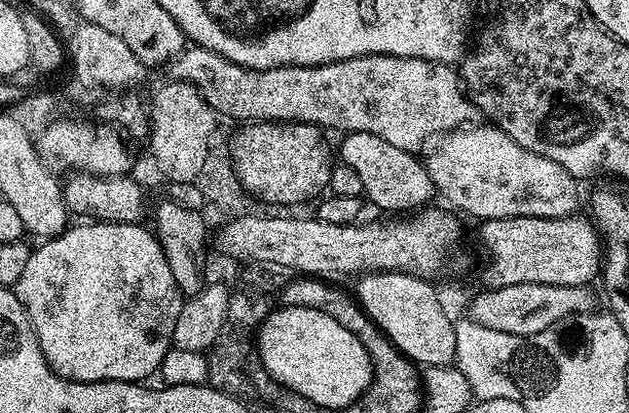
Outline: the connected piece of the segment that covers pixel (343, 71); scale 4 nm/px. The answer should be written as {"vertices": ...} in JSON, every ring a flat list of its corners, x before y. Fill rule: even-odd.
{"vertices":[[190,45,168,63,168,70,172,81,186,82,201,91,203,100,222,119,234,118,237,124,306,122,326,131,371,132,371,136,410,152,420,151,421,145,451,130,462,129,475,115,460,73,452,65,422,58,368,54,322,66,256,70,243,68,219,52]]}

